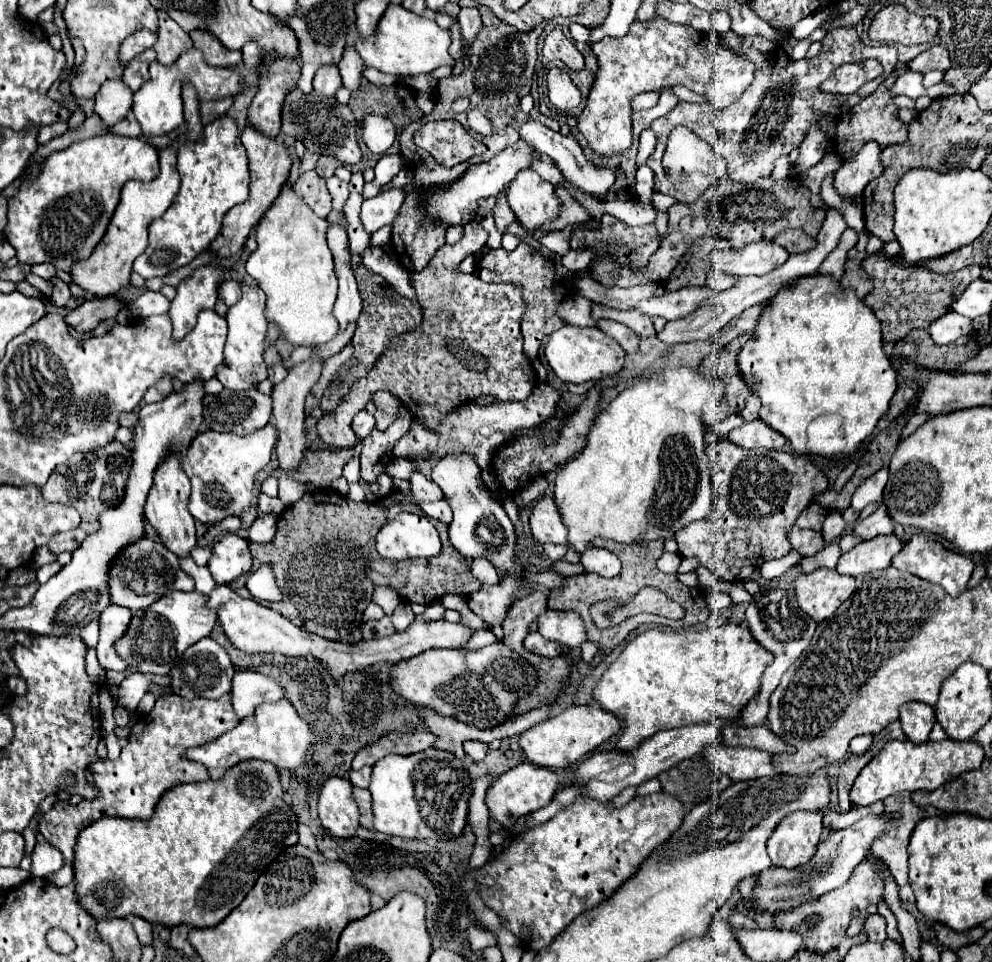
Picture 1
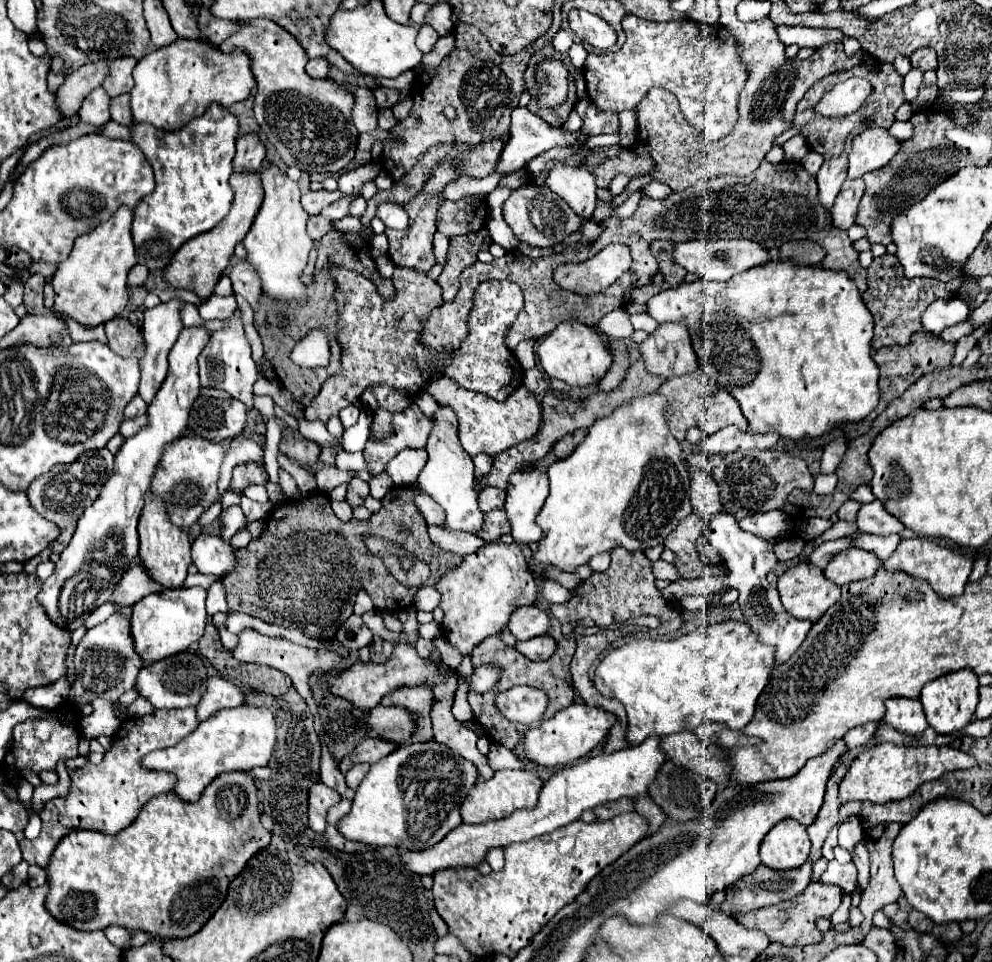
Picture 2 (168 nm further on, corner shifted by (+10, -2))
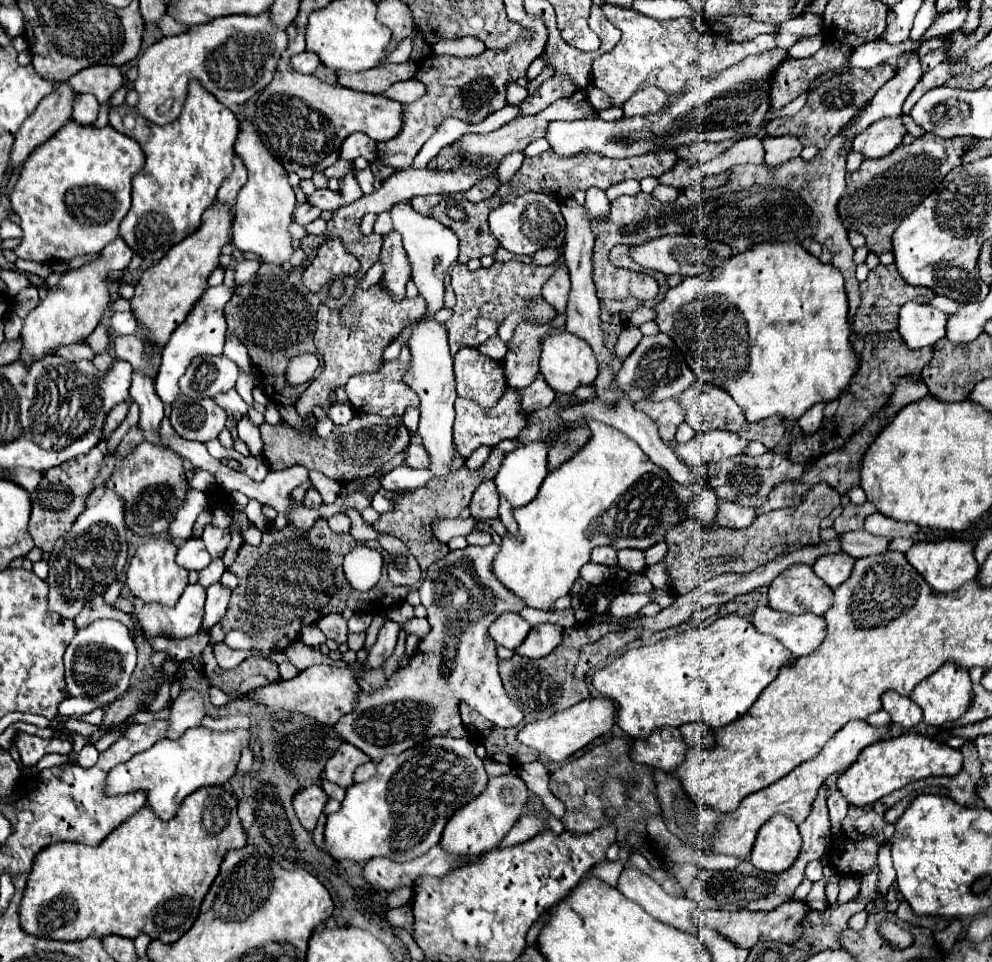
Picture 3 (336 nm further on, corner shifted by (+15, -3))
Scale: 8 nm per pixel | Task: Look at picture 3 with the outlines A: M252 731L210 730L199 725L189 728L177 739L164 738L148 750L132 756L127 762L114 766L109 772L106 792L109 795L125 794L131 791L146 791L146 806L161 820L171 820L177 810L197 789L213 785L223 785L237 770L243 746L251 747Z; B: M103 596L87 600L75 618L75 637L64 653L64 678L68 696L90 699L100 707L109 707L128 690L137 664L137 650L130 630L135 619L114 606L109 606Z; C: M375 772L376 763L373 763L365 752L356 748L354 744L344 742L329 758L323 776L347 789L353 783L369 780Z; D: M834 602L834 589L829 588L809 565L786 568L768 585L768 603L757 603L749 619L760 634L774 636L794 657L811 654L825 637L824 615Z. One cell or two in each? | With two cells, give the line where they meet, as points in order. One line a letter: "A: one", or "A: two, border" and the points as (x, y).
A: one
B: two, border (129, 630), (118, 619), (99, 618), (76, 631)
C: two, border (370, 761), (362, 763), (352, 773), (352, 780), (354, 782)
D: two, border (767, 604), (778, 611), (784, 611), (789, 614), (810, 612), (823, 617)

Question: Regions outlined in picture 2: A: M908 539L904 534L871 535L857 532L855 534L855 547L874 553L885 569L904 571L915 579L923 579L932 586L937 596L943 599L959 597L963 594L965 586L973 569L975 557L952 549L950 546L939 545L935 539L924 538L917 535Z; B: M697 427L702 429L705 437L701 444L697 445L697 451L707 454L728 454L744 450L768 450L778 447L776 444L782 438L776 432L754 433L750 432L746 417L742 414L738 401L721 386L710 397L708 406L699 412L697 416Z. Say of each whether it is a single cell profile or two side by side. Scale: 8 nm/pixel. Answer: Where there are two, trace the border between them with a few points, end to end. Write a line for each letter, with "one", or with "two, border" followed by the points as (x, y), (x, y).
A: two, border (904, 535), (891, 554), (882, 563)
B: two, border (748, 429), (744, 432), (737, 426), (729, 425), (705, 435)

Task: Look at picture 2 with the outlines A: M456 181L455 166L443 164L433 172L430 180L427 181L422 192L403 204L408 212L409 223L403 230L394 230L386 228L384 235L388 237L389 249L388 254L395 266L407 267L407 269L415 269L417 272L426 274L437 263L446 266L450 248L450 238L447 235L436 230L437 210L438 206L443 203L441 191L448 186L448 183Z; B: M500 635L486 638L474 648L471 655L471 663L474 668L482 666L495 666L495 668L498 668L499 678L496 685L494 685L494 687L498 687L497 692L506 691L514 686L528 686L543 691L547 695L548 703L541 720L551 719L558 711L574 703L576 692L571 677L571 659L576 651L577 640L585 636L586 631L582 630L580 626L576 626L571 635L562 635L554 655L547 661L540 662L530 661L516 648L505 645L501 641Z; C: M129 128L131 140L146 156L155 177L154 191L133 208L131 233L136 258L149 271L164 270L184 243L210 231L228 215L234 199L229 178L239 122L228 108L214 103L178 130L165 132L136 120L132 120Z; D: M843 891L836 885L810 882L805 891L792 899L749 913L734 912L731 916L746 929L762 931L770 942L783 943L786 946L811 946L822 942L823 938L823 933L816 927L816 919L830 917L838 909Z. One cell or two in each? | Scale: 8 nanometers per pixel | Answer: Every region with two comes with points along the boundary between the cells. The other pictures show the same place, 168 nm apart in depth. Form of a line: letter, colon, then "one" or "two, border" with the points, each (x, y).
A: two, border (436, 230), (431, 241), (435, 262)
B: one
C: one
D: one

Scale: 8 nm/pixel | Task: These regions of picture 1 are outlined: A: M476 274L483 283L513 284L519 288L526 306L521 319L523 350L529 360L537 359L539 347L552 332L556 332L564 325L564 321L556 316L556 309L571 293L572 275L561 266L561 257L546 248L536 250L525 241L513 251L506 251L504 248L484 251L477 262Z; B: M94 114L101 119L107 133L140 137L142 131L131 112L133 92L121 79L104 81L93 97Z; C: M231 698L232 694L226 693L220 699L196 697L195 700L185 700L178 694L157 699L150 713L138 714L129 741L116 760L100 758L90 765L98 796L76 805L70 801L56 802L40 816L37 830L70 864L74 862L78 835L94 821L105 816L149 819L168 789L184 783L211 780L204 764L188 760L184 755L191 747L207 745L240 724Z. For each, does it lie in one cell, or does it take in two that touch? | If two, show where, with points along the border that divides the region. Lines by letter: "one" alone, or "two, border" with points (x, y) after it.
A: one
B: two, border (130, 112), (117, 122), (104, 126)
C: one

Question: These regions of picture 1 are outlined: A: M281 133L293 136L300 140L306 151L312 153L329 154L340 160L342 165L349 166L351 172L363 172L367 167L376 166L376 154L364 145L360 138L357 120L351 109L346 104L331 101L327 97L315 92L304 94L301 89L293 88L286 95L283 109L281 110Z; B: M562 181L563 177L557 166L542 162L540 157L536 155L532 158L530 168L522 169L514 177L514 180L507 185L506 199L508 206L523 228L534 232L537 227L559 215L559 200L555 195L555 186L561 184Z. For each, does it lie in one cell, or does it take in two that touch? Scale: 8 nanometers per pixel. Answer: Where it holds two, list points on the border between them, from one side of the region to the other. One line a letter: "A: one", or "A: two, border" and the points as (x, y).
A: two, border (359, 137), (357, 141), (361, 158), (358, 162), (349, 166)
B: two, border (530, 168), (543, 178), (555, 185)

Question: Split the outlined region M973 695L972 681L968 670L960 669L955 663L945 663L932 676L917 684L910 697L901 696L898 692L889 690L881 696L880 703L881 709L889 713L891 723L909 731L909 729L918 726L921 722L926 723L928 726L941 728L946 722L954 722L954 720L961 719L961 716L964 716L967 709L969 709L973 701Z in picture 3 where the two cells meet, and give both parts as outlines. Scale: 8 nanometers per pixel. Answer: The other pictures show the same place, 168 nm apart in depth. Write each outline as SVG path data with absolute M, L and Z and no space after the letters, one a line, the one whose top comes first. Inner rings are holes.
M945 663L932 676L917 684L910 700L922 710L923 722L928 726L943 727L946 722L954 722L964 716L973 701L973 687L968 670L960 669L955 663Z
M889 690L880 698L881 709L889 713L891 723L909 731L923 722L922 710L910 697L899 695L898 692Z

